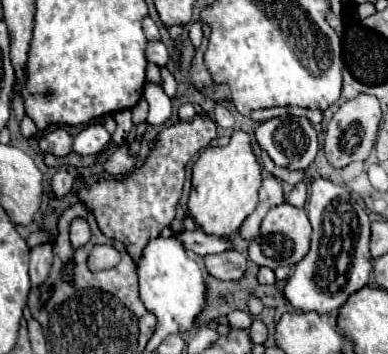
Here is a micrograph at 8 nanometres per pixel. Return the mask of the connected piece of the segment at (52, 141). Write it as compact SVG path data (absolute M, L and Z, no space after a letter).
M55 129L51 133L45 133L43 139L39 141L41 151L51 153L55 157L65 157L67 153L71 153L71 145L73 145L73 137L65 129Z

